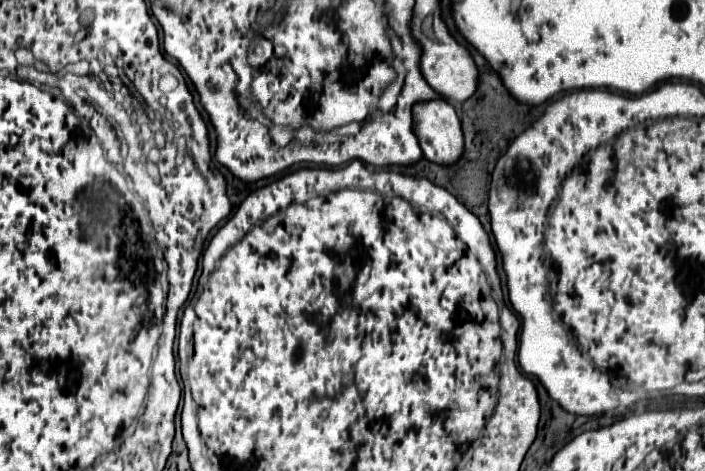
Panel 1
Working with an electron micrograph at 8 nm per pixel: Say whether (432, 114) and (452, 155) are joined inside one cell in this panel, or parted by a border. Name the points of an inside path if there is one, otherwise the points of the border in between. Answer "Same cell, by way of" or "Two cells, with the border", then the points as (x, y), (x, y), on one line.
Same cell, by way of (451, 156)

